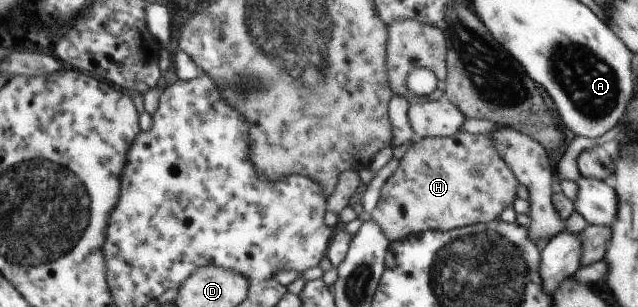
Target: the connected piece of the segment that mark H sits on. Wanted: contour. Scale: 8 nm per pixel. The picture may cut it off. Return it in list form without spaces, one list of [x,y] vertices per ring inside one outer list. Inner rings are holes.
[[[460,131],[448,137],[426,136],[418,142],[411,142],[406,153],[398,158],[397,168],[380,187],[377,202],[369,214],[388,241],[400,241],[406,235],[428,230],[446,231],[488,223],[498,220],[504,208],[512,207],[518,187],[518,180],[514,176],[507,162],[496,151],[490,132],[469,134]]]

